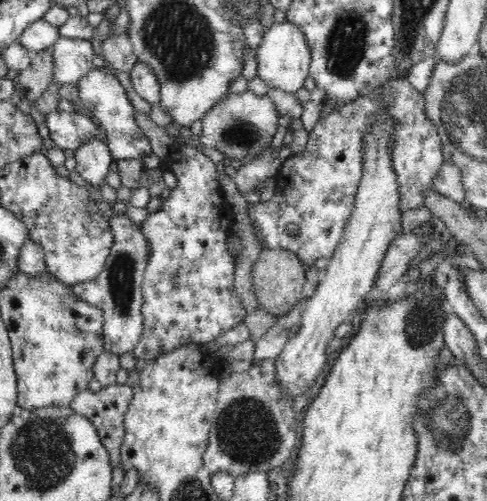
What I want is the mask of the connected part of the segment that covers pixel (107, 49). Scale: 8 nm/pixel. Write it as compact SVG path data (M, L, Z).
M129 29L119 32L116 36L110 33L102 43L102 56L113 69L129 73L138 63L132 40L129 38Z

